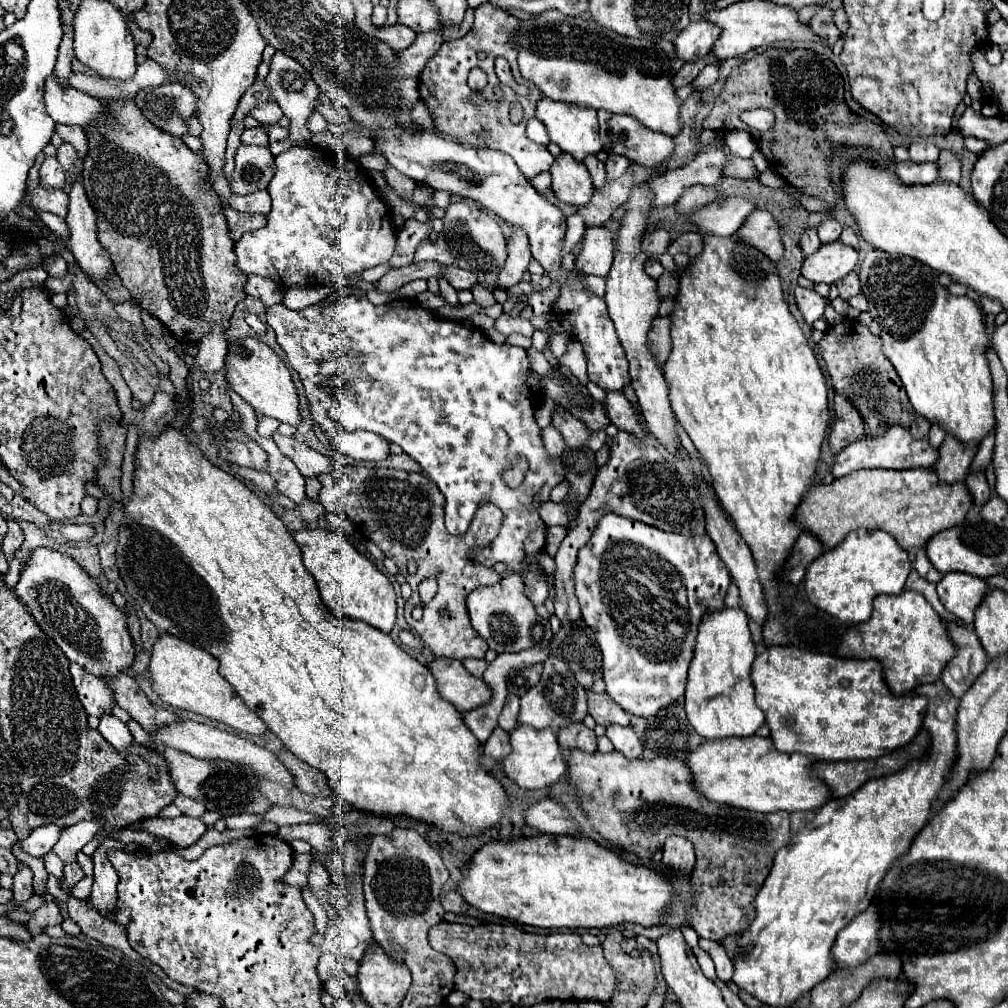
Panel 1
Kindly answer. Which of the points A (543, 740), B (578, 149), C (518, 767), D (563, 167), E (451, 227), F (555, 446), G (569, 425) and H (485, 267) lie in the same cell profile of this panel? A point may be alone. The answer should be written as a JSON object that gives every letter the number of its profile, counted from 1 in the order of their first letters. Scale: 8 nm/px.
{"A":1,"B":2,"C":1,"D":3,"E":4,"F":5,"G":6,"H":4}

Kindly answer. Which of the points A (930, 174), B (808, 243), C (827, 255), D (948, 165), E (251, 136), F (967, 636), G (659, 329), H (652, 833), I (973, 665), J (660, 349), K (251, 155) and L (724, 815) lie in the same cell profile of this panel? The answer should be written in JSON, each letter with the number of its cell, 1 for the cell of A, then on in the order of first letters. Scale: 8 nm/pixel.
{"A":1,"B":2,"C":3,"D":4,"E":5,"F":6,"G":7,"H":8,"I":6,"J":7,"K":9,"L":8}

